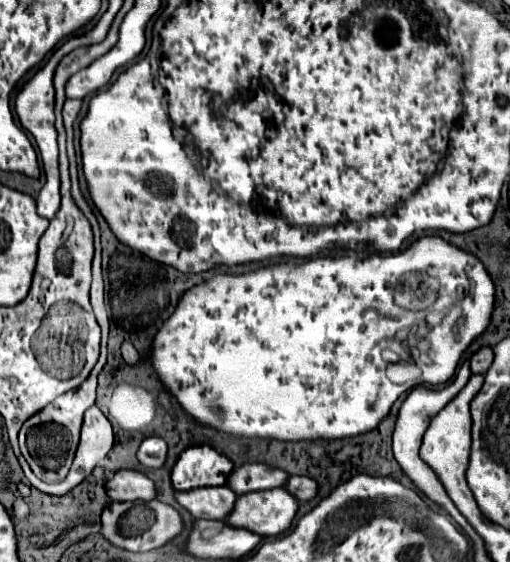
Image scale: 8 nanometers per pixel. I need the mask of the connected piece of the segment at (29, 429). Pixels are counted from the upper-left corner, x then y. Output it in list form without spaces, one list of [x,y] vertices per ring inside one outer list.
[[[94,369],[80,387],[56,397],[50,405],[46,405],[42,411],[24,421],[20,429],[20,451],[38,479],[46,483],[58,483],[66,477],[74,459],[74,451],[78,447],[82,415],[88,407],[94,405],[96,399],[96,377],[98,369]]]

